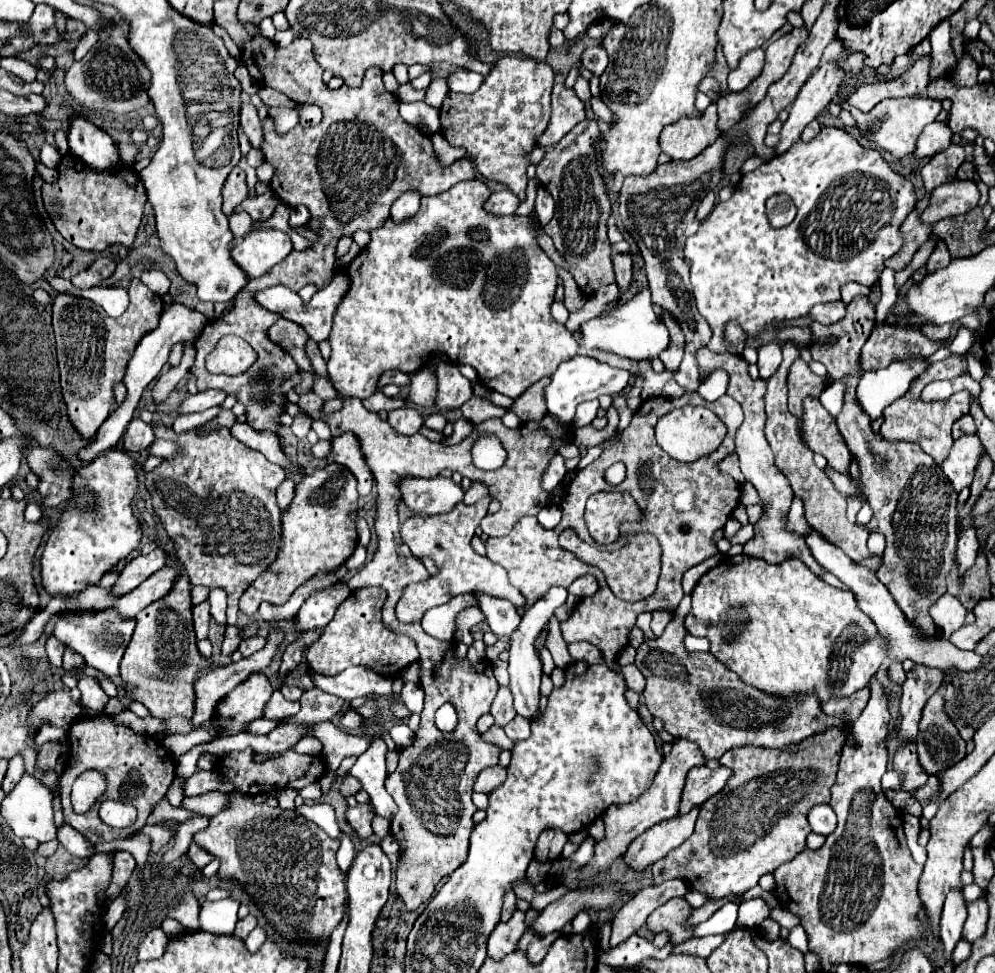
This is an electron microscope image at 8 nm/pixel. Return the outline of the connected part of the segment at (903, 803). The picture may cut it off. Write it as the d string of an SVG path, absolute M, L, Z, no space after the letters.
M885 791L885 795L889 797L889 801L899 811L905 811L905 813L911 813L911 815L919 815L921 817L921 803L915 801L907 791Z

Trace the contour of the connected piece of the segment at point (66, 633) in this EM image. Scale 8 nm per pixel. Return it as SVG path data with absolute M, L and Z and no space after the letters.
M65 611L57 613L55 623L55 637L65 647L77 651L89 667L95 667L97 671L117 677L119 675L119 663L123 657L123 651L127 649L127 643L131 641L131 635L135 631L135 619L117 619L113 611Z

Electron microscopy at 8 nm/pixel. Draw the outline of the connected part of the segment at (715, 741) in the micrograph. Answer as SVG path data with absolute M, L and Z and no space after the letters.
M685 595L675 611L675 617L665 627L665 633L651 641L647 639L635 657L635 665L643 673L647 685L643 697L653 717L663 721L665 731L677 739L693 741L701 747L707 759L719 759L725 751L741 745L783 747L789 745L789 733L795 739L807 739L817 731L841 727L843 721L825 715L817 697L781 699L747 687L739 677L723 667L711 653L687 653L683 647L684 619L691 607L691 596Z

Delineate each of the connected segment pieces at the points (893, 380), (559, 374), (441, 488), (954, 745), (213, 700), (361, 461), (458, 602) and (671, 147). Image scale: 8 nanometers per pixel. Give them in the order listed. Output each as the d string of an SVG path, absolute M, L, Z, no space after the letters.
M911 355L893 361L889 367L865 373L857 385L859 407L871 421L879 419L885 407L905 395L917 375L923 375L927 367L931 367L927 357Z
M575 355L573 359L561 363L557 371L551 377L551 383L545 387L545 403L547 411L553 415L559 415L565 423L571 423L575 417L575 407L583 401L597 399L599 395L611 395L611 393L621 393L627 389L631 379L631 373L625 369L615 369L605 363L599 363L587 355Z
M441 475L435 479L405 477L397 489L401 501L405 501L405 505L417 515L437 515L451 511L457 503L463 501L461 485L455 485L451 479L445 479Z
M935 693L923 709L917 735L917 751L923 769L929 775L939 775L943 771L943 757L963 757L963 745L955 723L945 713L943 695Z
M273 629L273 631L269 633L269 637L267 637L267 645L265 645L261 651L253 653L253 655L247 657L247 659L241 659L239 663L229 663L229 665L225 665L225 667L217 667L217 669L211 669L209 673L201 675L201 677L195 681L195 715L193 715L193 723L195 723L195 725L201 725L201 723L209 721L209 719L213 717L213 713L215 713L217 701L221 701L229 691L233 691L233 687L237 687L237 683L241 683L241 679L247 679L249 675L253 675L253 673L257 673L257 671L265 671L265 669L271 665L275 653L279 651L283 639L285 639L285 631Z
M347 431L345 435L339 435L333 439L333 459L335 463L345 465L353 475L357 477L359 493L369 495L373 489L373 471L369 471L369 465L365 463L365 457L361 455L361 443L359 439Z
M455 597L445 605L429 609L421 619L421 627L427 635L431 635L439 641L451 643L451 641L455 641L455 631L457 631L455 619L467 607L479 607L477 599L475 597Z
M711 103L701 117L679 119L667 125L659 135L659 145L671 159L693 159L709 143L717 141L721 131L717 131L717 106Z

